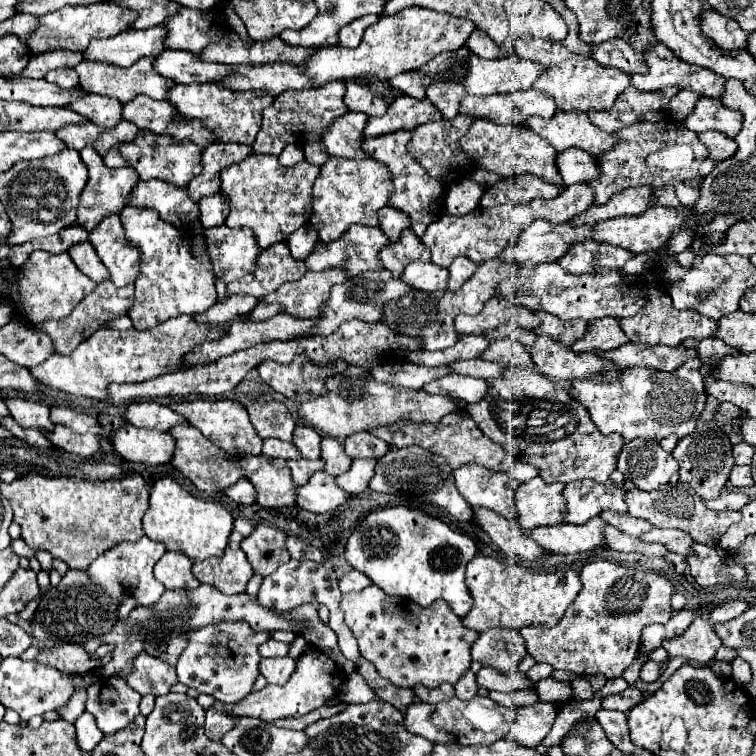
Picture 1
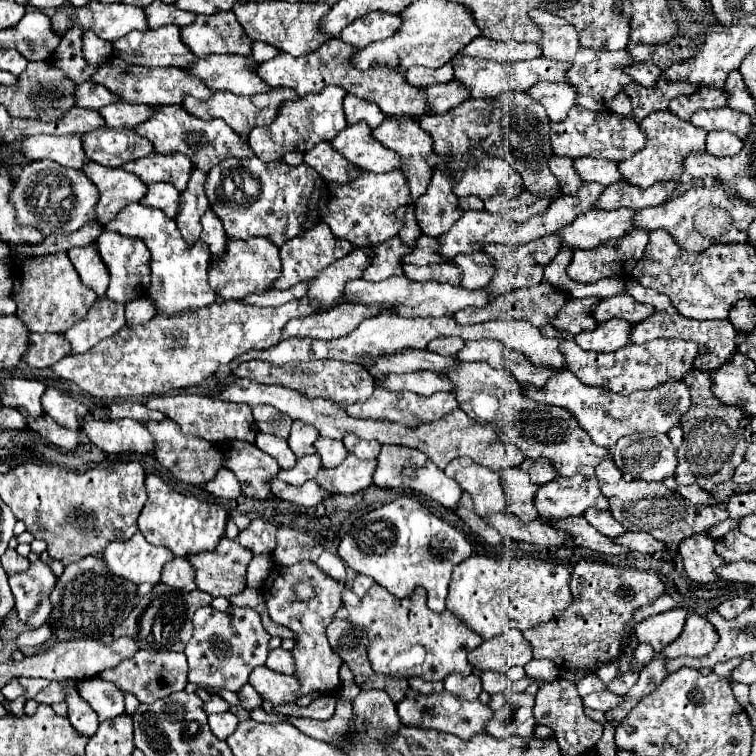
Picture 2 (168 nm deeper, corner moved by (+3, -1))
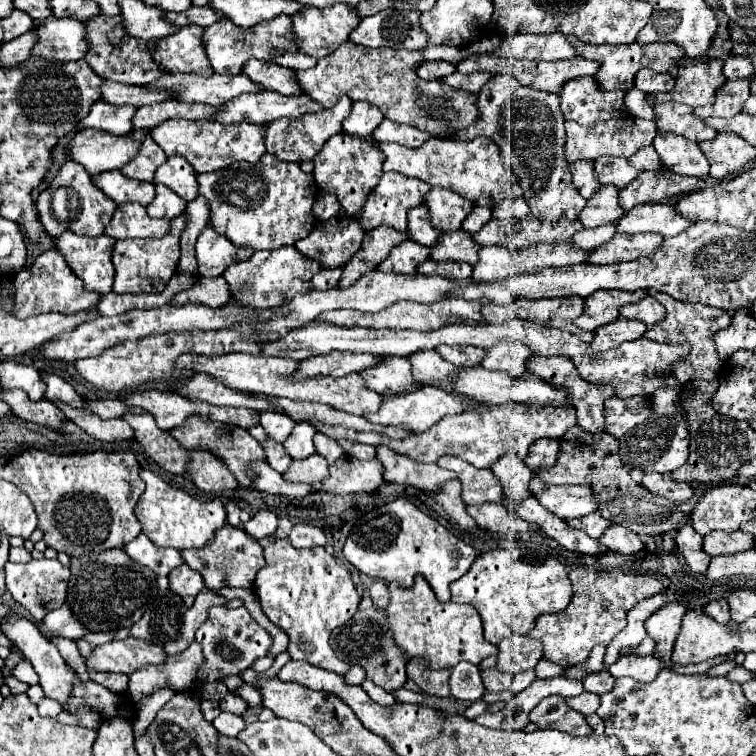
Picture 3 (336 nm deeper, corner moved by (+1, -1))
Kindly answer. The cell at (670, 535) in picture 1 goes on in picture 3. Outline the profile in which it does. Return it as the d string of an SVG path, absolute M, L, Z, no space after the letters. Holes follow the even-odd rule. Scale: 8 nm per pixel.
M621 525L607 527L605 533L599 537L599 543L605 545L609 551L617 551L623 555L633 555L645 547L639 535L635 535L633 531L625 529Z

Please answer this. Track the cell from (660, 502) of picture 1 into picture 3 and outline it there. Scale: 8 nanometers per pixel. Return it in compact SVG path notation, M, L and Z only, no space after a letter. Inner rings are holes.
M575 425L575 429L571 429L571 433L567 433L567 437L561 441L561 455L555 467L543 473L535 473L535 477L553 485L589 485L601 517L639 535L663 535L667 531L677 531L683 523L689 523L687 513L679 509L673 511L673 501L655 497L655 493L647 493L643 487L639 487L639 483L631 479L621 463L617 439L609 433L583 433L583 429Z

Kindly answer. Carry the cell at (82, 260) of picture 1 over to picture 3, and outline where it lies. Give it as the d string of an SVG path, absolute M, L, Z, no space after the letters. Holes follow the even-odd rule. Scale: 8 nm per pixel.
M65 231L55 239L55 247L65 257L73 273L83 281L85 289L101 295L107 295L113 287L113 245L113 237L79 237L71 231Z

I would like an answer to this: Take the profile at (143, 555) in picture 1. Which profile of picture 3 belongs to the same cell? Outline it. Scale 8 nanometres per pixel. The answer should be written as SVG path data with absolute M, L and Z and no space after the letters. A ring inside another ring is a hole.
M139 535L137 539L133 539L127 547L125 547L127 555L133 561L139 561L141 565L151 567L157 575L169 575L175 567L183 565L181 553L171 549L171 547L157 547L155 543L149 541L147 535Z

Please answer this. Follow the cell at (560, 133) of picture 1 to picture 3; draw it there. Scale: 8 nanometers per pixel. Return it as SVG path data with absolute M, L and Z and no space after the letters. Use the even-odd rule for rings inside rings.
M615 119L615 121L605 121L605 123L595 123L595 125L577 125L575 121L567 121L567 161L593 161L601 155L617 155L617 157L631 157L635 155L641 147L647 147L653 143L653 137L657 133L653 121L645 119Z

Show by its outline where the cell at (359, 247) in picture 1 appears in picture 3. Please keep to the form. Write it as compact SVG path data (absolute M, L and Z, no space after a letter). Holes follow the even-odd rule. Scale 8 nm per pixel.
M403 241L393 247L389 257L379 265L381 271L401 273L401 275L417 275L417 267L429 257L429 247L419 245L415 241Z

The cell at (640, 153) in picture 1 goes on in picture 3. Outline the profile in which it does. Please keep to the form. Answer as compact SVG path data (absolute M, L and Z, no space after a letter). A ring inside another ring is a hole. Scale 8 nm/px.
M667 101L661 105L655 105L657 113L657 125L659 131L675 131L691 141L707 141L715 139L715 129L705 125L703 119L693 115L693 109L689 105L677 103L677 101Z

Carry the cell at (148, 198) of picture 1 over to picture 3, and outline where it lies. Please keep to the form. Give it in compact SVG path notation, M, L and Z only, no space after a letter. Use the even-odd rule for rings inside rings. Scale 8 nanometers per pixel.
M155 185L157 195L151 205L147 205L147 213L155 219L173 219L181 215L187 207L187 201L183 201L175 191L171 191L165 185Z

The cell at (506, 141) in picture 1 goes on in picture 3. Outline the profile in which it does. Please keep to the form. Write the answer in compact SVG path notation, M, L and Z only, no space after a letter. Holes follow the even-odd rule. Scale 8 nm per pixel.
M575 161L571 163L571 175L573 175L573 185L579 189L579 193L587 199L591 197L601 183L597 181L593 161Z

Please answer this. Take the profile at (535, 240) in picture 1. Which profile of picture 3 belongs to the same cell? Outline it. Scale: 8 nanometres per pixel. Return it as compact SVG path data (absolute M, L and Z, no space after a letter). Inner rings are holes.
M639 205L625 213L625 217L617 223L619 233L645 233L653 231L663 237L679 235L691 225L691 219L683 217L673 205Z

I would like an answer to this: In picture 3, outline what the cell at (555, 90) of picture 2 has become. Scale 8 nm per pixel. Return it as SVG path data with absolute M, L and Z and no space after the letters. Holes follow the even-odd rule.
M577 77L575 81L567 81L559 97L563 115L579 125L627 117L627 105L623 103L625 91L601 91L595 77Z

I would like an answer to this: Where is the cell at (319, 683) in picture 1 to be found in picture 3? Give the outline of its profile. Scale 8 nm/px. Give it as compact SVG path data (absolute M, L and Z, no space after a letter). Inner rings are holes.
M269 537L267 543L265 543L265 561L267 565L263 567L263 571L257 573L257 579L255 579L255 593L259 595L259 603L261 603L261 609L263 613L269 617L271 623L275 623L277 627L281 627L287 637L289 637L289 647L287 647L287 653L293 661L307 661L315 667L321 667L321 669L327 669L327 671L335 671L339 675L345 675L349 671L349 665L341 659L335 657L333 649L329 647L329 635L335 627L343 625L345 621L349 621L357 609L359 609L359 593L351 581L351 575L345 567L337 565L337 559L325 551L325 547L311 547L311 549L297 549L291 545L289 539L277 539L277 537ZM299 637L307 639L309 643L315 645L315 651L311 653L305 653L299 649Z

